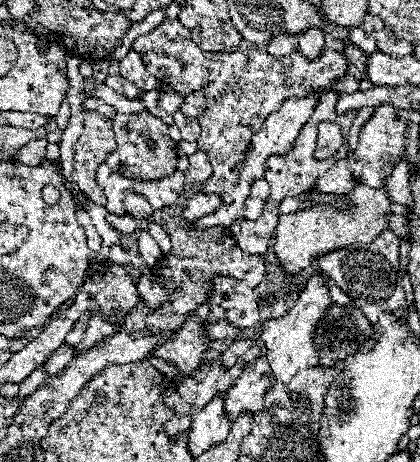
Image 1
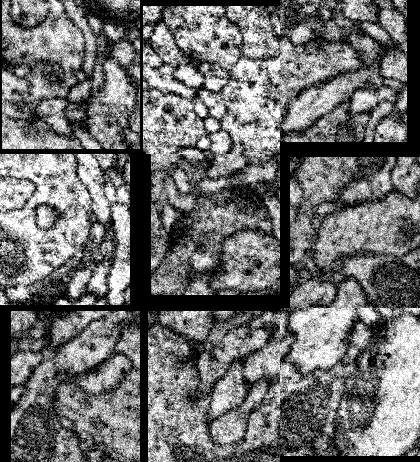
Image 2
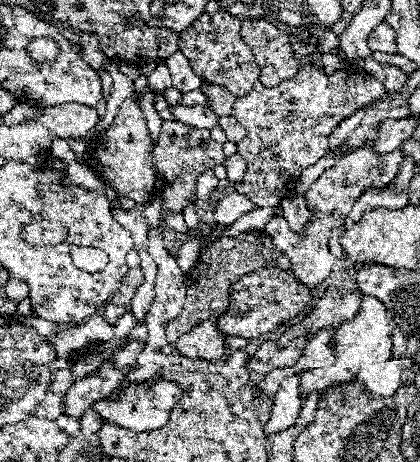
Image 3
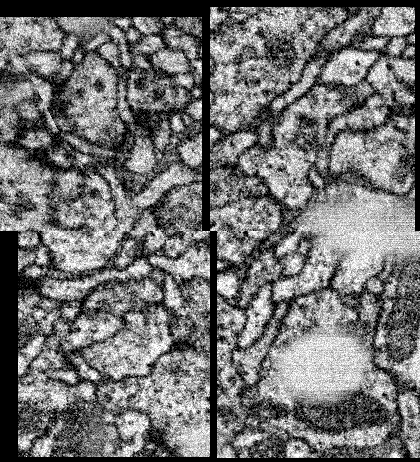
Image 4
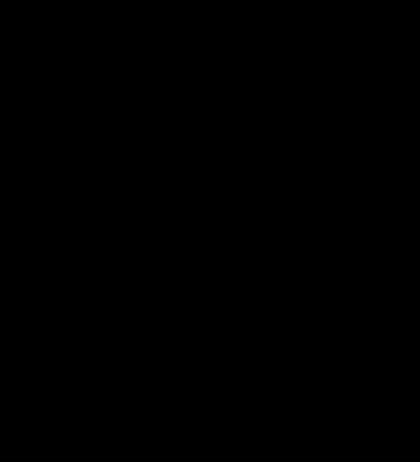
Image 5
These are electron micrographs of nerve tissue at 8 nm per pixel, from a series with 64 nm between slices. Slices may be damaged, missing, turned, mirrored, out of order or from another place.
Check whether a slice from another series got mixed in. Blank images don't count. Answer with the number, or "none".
none

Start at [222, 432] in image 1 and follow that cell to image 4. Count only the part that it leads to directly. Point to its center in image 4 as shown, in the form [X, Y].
[261, 308]

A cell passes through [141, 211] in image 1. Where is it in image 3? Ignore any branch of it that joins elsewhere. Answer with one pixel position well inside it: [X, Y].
[183, 152]

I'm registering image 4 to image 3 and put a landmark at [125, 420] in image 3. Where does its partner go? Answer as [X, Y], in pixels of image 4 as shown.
[113, 372]

